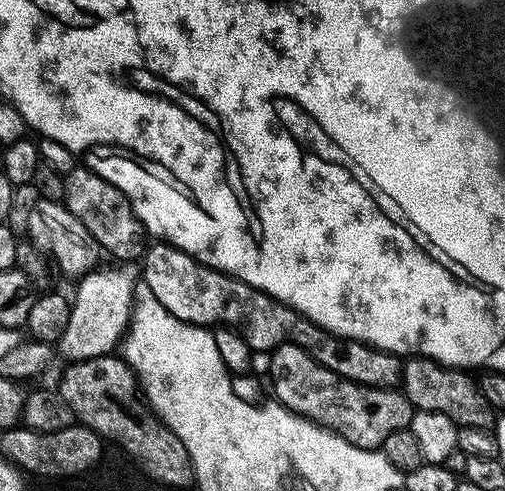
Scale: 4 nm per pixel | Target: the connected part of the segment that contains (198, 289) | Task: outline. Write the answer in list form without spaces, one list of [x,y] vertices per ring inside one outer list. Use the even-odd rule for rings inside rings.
[[[155,243],[142,258],[141,281],[157,295],[157,303],[177,319],[190,325],[226,327],[235,330],[256,354],[270,354],[282,345],[296,345],[308,353],[318,365],[358,385],[374,389],[394,389],[403,380],[403,361],[394,353],[375,349],[364,341],[354,341],[330,333],[308,317],[302,317],[290,305],[270,297],[262,289],[254,289],[244,281],[202,265],[185,251],[166,243]]]

